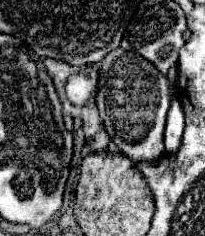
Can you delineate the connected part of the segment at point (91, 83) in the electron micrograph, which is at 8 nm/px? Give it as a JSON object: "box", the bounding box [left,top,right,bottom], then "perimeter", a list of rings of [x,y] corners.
{"box":[66,64,98,108],"perimeter":[[[98,64],[82,68],[78,74],[72,74],[66,82],[66,96],[74,106],[84,108],[90,100],[96,98],[98,90]]]}

